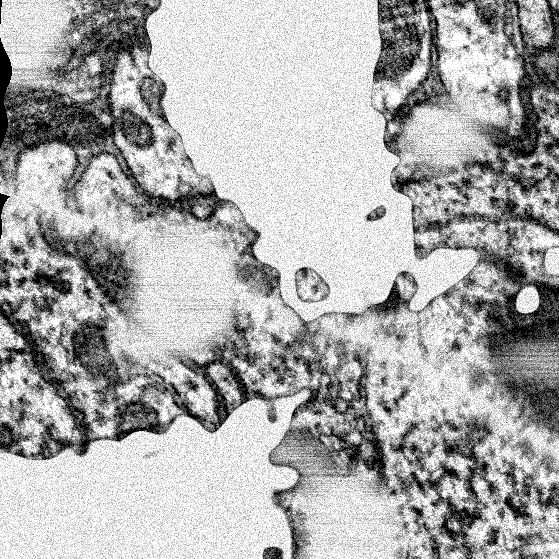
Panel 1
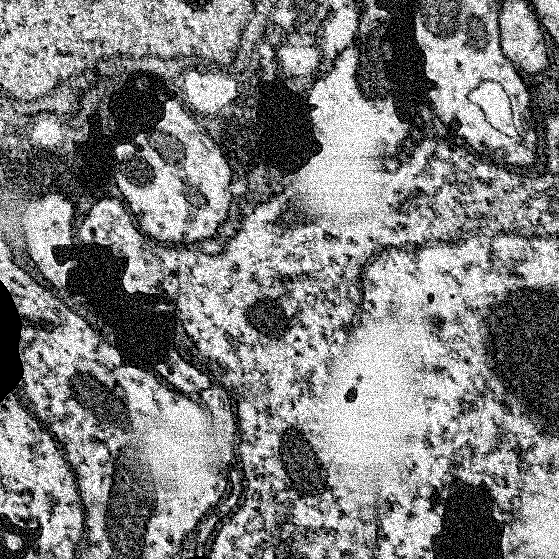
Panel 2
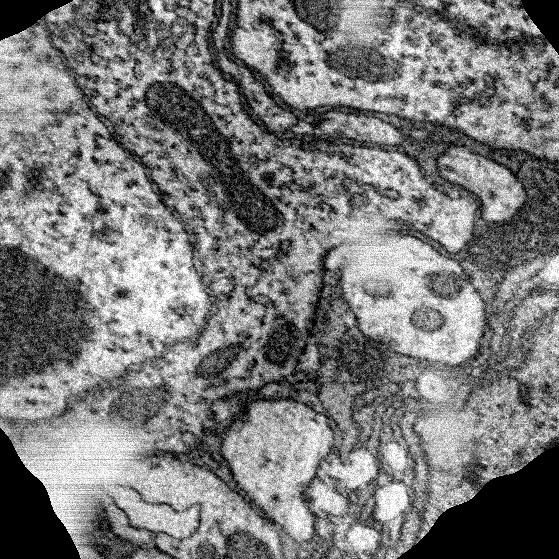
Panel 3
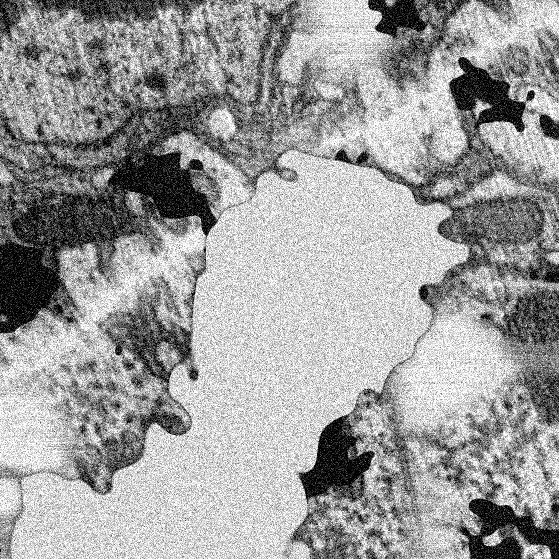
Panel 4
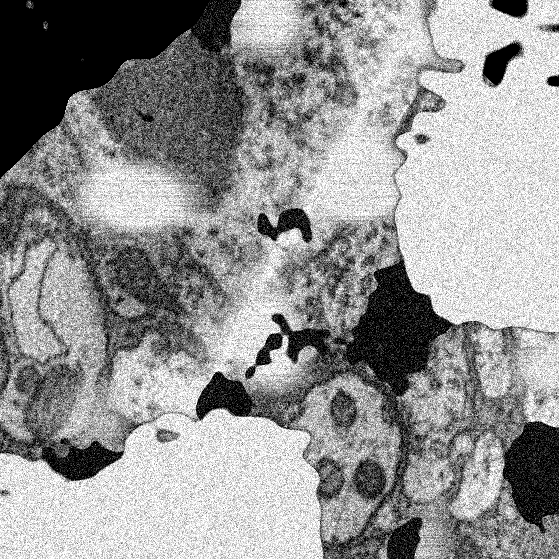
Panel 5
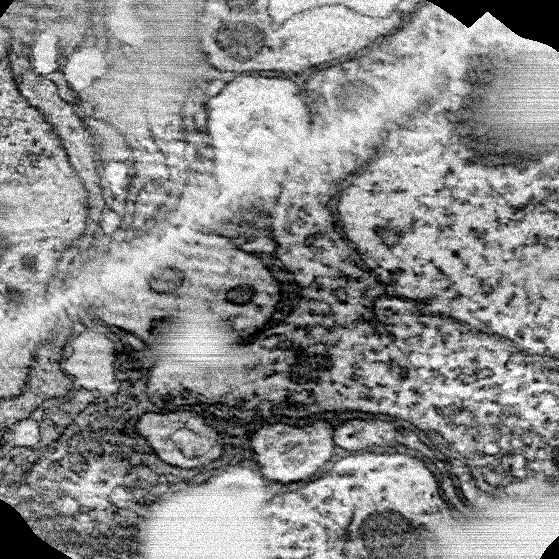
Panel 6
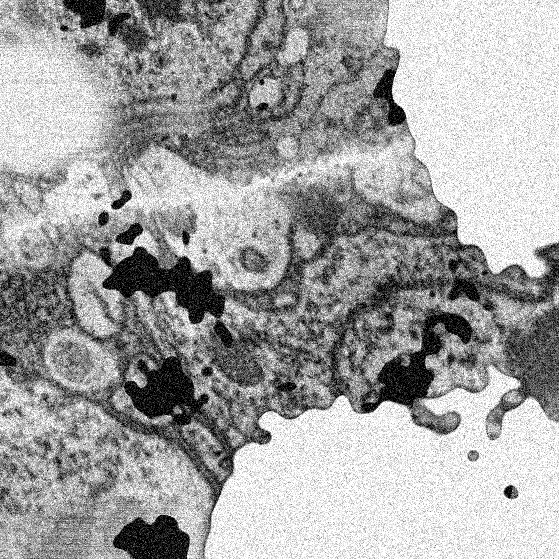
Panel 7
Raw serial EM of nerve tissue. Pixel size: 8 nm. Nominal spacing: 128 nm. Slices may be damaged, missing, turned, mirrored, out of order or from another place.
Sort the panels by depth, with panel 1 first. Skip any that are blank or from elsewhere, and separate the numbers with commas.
1, 2, 3, 4, 5, 6, 7

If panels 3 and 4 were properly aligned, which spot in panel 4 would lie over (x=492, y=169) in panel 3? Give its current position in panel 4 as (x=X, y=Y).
(x=69, y=285)

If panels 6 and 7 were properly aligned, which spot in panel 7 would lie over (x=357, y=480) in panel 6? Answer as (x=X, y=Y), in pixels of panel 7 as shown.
(x=166, y=455)

